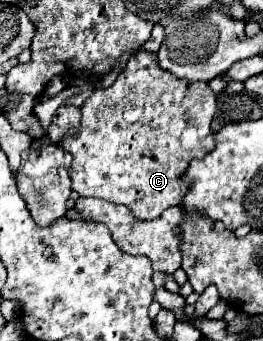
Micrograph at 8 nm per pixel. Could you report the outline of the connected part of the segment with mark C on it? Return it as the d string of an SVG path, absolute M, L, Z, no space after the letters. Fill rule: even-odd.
M140 51L120 71L116 83L108 89L96 89L82 105L80 127L72 135L64 135L58 143L72 155L70 175L72 189L80 197L98 197L110 203L126 205L140 221L160 217L168 207L180 205L188 193L188 185L180 179L192 159L200 159L214 149L210 123L216 113L216 95L202 81L186 81L164 73L156 65L156 53Z

